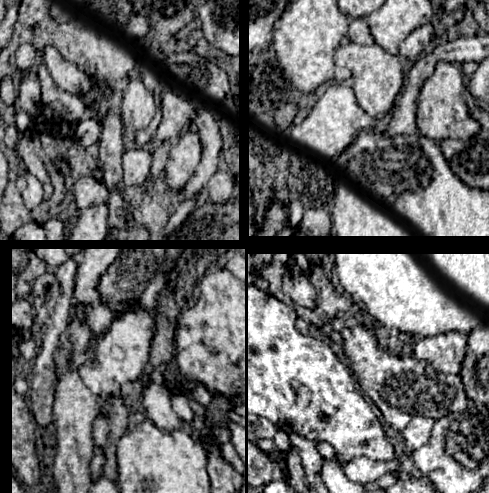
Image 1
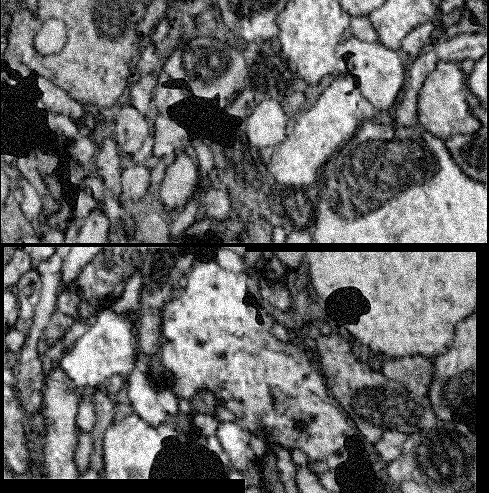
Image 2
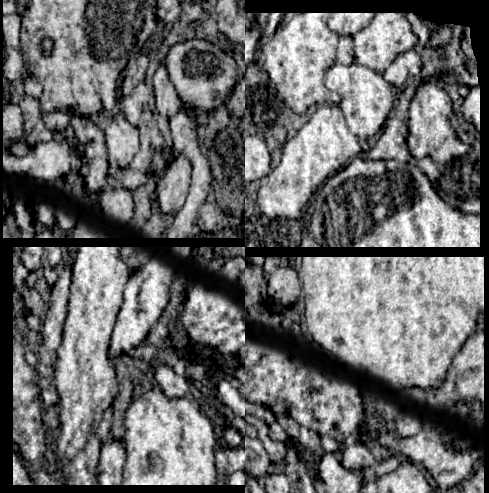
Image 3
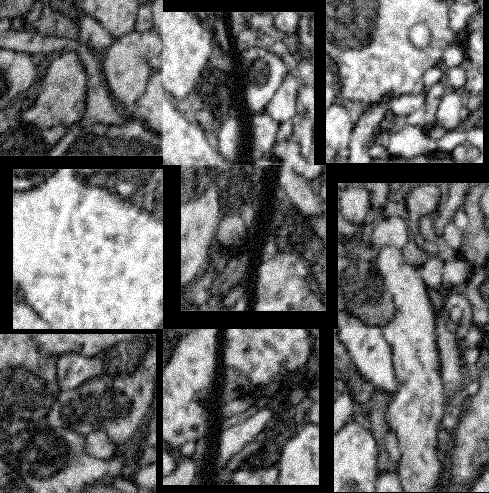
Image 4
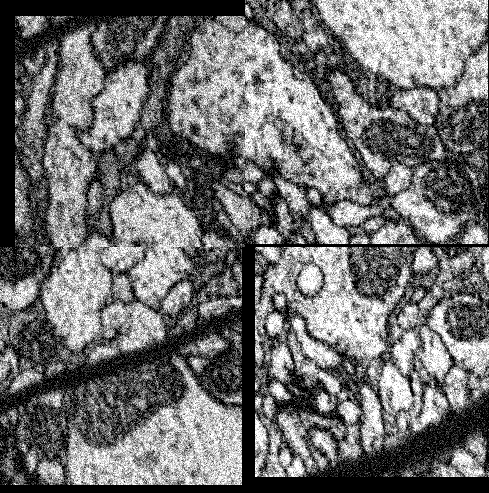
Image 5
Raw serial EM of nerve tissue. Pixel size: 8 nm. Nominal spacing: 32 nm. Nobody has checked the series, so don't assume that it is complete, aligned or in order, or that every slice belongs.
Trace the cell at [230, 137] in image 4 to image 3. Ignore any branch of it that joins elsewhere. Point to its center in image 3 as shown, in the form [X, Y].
[251, 160]

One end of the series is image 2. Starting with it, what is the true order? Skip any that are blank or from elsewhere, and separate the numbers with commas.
2, 1, 5, 4, 3

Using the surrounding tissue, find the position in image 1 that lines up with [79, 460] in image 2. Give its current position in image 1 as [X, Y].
[91, 471]

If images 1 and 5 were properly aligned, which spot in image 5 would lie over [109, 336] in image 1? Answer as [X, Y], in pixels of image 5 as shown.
[99, 95]

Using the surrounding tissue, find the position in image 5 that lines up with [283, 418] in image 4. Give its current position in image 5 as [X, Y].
[197, 186]

